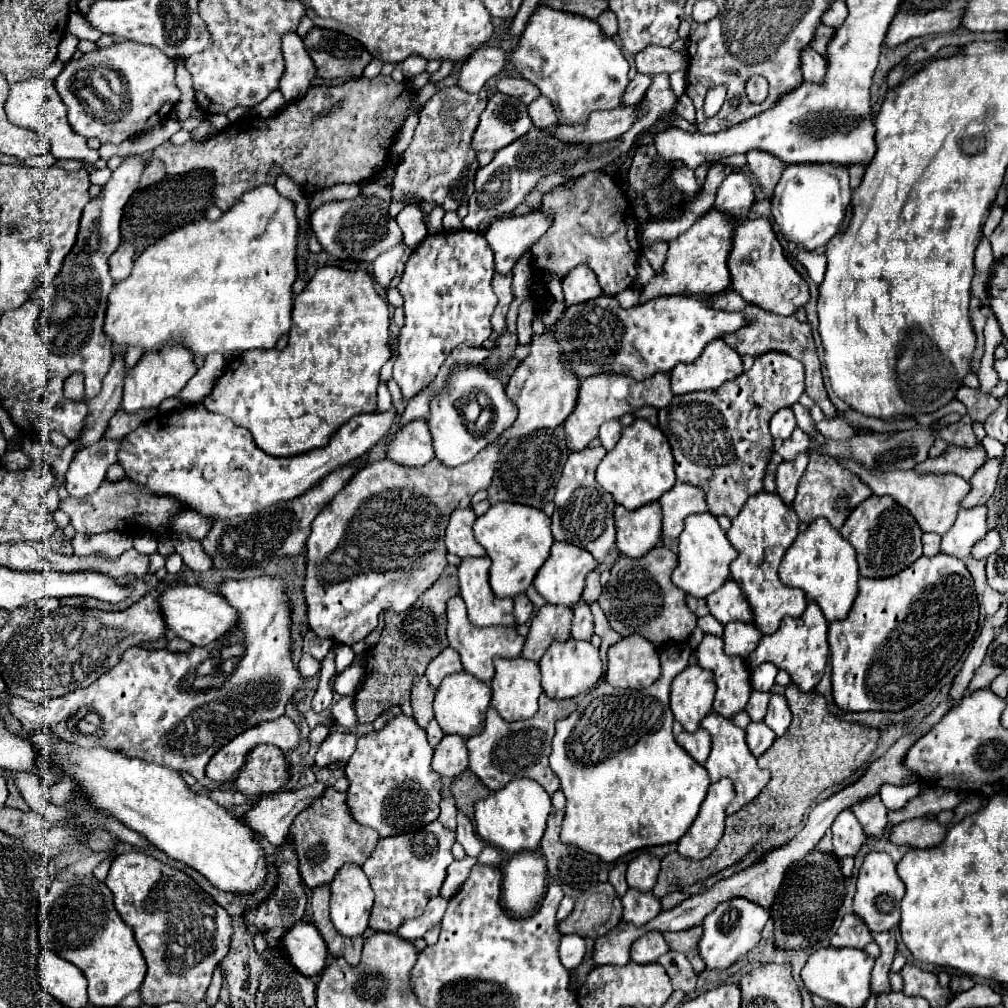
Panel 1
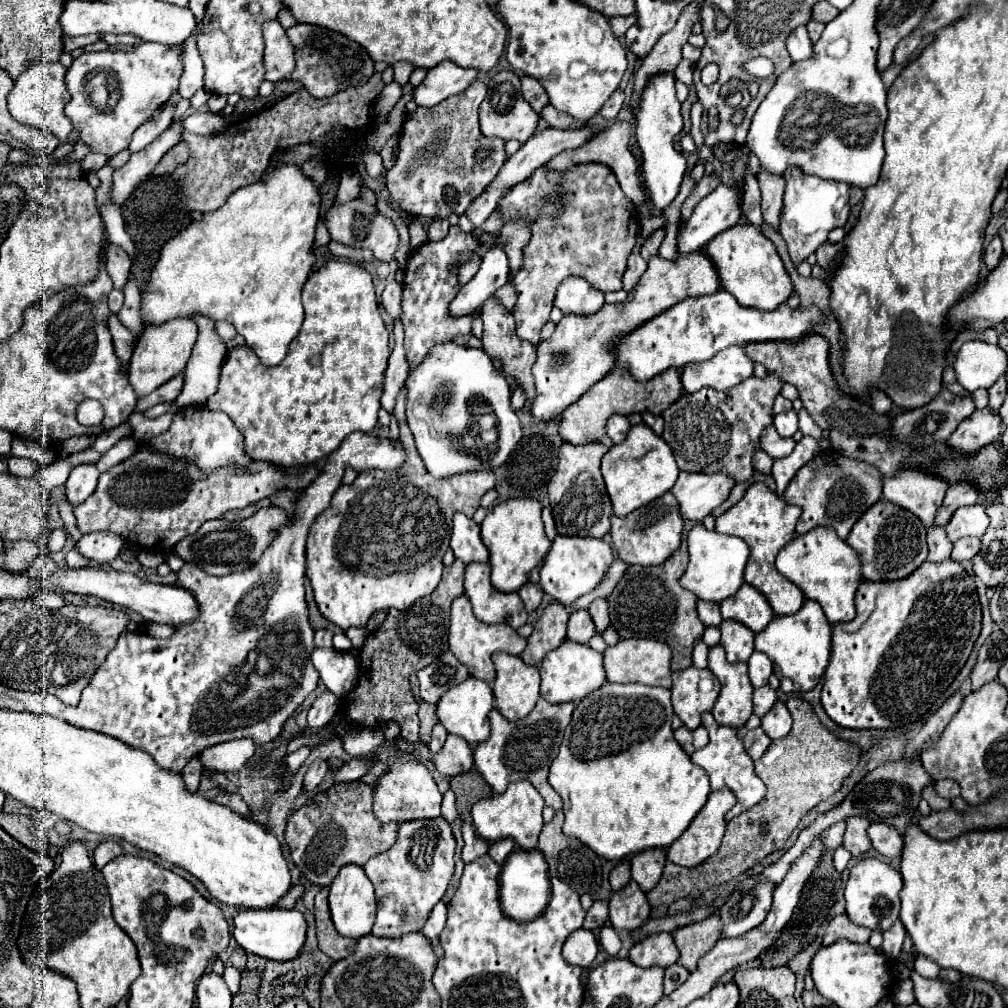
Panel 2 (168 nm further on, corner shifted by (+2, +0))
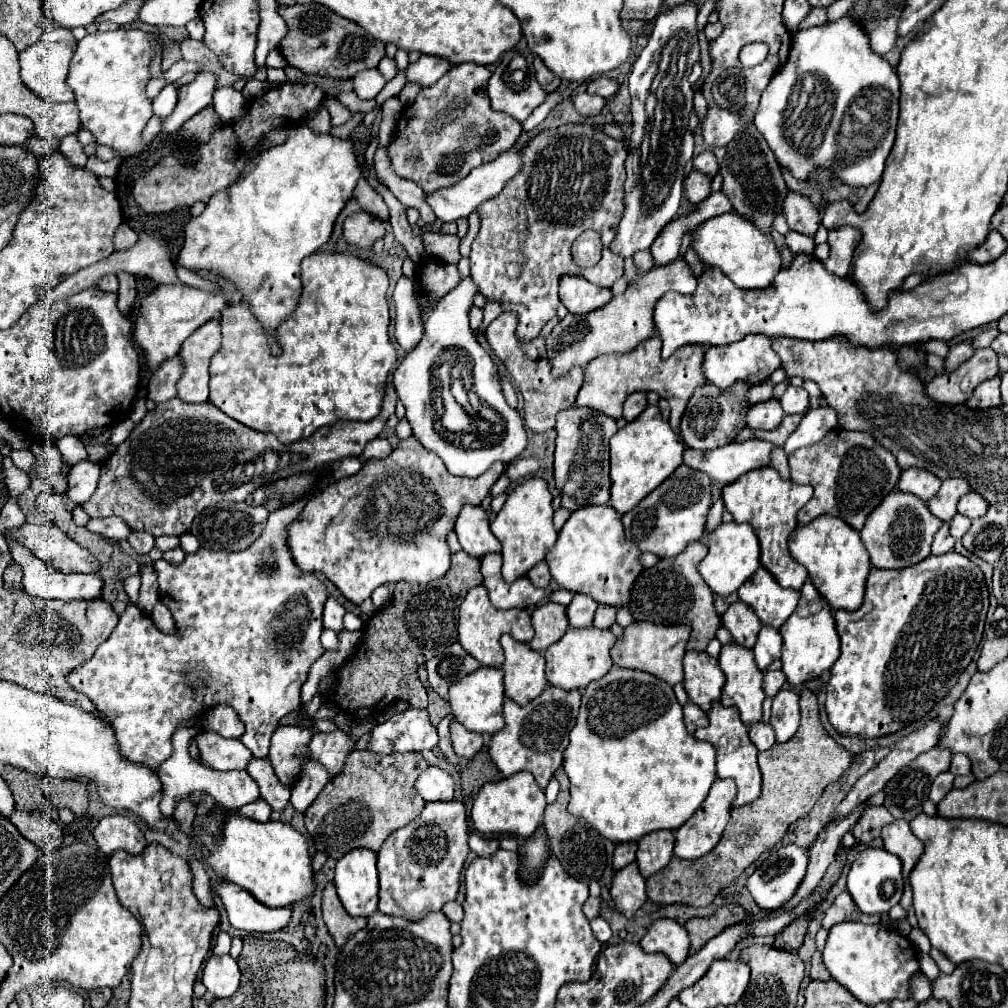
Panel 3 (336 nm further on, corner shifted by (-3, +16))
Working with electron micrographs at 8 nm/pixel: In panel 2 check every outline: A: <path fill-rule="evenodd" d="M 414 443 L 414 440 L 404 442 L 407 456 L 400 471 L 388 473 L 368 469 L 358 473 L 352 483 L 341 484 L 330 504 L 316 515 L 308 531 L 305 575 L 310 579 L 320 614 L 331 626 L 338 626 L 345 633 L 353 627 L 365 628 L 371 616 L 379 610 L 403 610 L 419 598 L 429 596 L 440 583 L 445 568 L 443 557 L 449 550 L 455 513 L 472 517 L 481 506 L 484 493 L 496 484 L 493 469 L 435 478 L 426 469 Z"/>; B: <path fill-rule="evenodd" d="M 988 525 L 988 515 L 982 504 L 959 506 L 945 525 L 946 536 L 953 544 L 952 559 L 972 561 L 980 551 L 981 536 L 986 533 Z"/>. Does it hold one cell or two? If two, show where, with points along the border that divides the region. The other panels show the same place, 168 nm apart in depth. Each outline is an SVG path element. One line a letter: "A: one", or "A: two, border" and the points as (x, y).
A: one
B: two, border (980, 538), (977, 536), (966, 536), (960, 538), (953, 545)

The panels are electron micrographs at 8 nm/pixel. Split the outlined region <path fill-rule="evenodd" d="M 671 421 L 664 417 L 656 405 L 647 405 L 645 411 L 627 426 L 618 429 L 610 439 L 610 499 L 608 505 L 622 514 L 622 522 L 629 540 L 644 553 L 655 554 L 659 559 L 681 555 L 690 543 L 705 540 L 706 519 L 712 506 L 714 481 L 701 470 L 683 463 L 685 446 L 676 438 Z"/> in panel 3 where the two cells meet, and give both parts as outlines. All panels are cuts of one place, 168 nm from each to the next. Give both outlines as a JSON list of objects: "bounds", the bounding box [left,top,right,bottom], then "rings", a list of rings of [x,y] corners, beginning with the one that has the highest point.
[{"bounds":[608,405,685,515],"rings":[[[647,405],[645,411],[627,426],[618,429],[610,439],[610,499],[608,505],[625,515],[636,508],[641,500],[668,479],[683,463],[685,446],[676,438],[671,421],[664,417],[656,405]]]},{"bounds":[622,463,714,559],"rings":[[[682,463],[636,508],[622,515],[627,537],[642,552],[655,554],[659,559],[681,555],[690,543],[705,540],[705,521],[712,507],[711,487],[714,483],[705,472]]]}]

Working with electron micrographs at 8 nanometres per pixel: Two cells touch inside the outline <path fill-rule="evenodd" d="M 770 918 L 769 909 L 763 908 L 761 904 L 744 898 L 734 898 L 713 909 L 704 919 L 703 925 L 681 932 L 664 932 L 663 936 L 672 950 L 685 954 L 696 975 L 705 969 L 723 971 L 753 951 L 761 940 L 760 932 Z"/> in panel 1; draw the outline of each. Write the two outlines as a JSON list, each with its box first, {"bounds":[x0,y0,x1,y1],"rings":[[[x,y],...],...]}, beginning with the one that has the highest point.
[{"bounds":[699,898,770,971],"rings":[[[734,898],[718,905],[704,919],[703,936],[699,941],[699,955],[702,957],[706,969],[723,971],[746,957],[758,945],[761,940],[760,932],[770,918],[769,909],[744,898]]]},{"bounds":[663,925,706,975],"rings":[[[703,925],[681,932],[664,932],[663,936],[672,950],[685,954],[686,959],[692,963],[696,975],[706,969],[705,963],[699,955],[699,941],[703,936]]]}]

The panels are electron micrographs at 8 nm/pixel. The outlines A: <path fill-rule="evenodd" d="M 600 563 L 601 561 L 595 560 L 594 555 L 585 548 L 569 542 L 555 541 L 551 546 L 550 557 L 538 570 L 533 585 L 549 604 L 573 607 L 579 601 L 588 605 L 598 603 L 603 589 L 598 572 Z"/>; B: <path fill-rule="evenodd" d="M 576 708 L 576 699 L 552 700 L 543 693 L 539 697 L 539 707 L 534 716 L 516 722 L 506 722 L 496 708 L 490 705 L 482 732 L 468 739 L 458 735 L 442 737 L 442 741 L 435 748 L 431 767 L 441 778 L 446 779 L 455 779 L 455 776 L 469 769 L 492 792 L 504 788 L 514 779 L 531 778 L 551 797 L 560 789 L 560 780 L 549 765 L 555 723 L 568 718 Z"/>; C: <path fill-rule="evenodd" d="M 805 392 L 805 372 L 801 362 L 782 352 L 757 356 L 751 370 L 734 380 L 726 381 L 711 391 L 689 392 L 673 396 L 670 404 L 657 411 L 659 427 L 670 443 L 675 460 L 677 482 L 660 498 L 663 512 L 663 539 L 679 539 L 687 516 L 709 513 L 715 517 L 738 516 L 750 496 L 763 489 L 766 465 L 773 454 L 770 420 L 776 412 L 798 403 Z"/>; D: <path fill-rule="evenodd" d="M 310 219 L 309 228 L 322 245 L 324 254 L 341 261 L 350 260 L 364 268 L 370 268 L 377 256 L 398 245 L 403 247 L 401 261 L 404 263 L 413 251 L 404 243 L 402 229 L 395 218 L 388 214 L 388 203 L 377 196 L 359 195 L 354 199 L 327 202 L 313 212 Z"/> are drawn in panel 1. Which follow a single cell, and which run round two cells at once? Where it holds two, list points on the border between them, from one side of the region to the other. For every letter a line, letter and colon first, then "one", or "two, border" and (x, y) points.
A: two, border (597, 571), (591, 570), (588, 573), (580, 597), (581, 600)
B: two, border (465, 739), (468, 754), (469, 768)
C: two, border (677, 480), (679, 479), (682, 482), (697, 486), (705, 496), (706, 507), (709, 512)
D: one

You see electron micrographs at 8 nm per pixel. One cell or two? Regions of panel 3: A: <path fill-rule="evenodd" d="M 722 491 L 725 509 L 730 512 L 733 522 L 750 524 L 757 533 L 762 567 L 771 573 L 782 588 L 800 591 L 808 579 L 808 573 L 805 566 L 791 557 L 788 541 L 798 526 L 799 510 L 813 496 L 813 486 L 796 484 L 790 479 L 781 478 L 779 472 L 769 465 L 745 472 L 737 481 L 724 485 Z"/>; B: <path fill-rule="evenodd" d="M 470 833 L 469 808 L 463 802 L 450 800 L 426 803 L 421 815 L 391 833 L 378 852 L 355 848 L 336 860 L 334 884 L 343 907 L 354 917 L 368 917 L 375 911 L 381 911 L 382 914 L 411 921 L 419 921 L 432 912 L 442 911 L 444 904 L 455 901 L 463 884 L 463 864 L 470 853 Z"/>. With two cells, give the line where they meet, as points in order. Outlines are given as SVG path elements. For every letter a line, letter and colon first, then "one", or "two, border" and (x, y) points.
A: one
B: two, border (376, 852), (375, 865), (379, 885), (377, 893), (378, 910)

